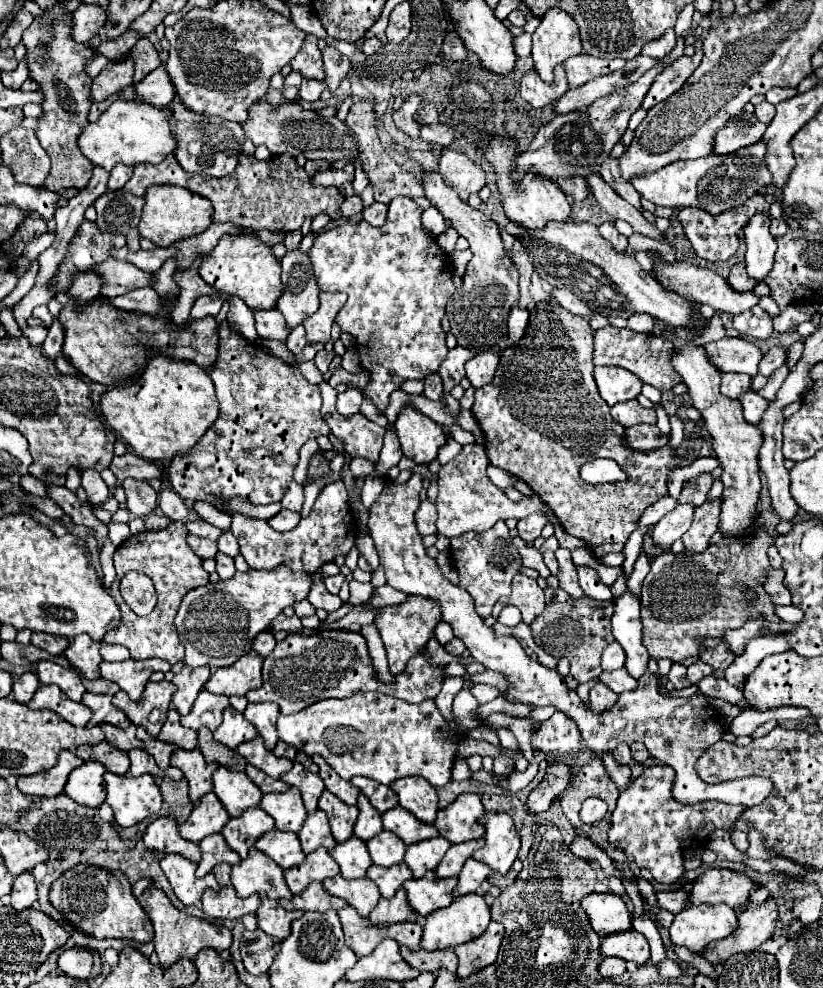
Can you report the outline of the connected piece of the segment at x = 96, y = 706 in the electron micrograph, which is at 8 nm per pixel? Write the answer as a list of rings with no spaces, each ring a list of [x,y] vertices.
[[[85,692],[83,704],[87,704],[93,710],[93,718],[89,720],[89,726],[97,726],[101,722],[109,722],[119,728],[129,728],[131,720],[113,704],[113,696],[109,694],[91,694]]]

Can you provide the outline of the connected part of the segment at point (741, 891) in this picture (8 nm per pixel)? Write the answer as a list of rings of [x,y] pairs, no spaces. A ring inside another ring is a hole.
[[[709,868],[693,882],[691,904],[727,904],[731,908],[743,908],[749,902],[751,890],[757,884],[743,872],[729,868]]]

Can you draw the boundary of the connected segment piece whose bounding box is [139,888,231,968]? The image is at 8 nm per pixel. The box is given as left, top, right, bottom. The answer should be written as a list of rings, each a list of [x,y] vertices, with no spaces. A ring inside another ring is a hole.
[[[147,888],[141,896],[139,896],[139,904],[143,906],[143,910],[147,912],[147,916],[151,918],[153,922],[153,928],[155,928],[155,938],[153,938],[153,944],[155,944],[155,952],[157,952],[157,958],[159,958],[159,964],[161,968],[167,968],[171,966],[175,960],[179,958],[195,958],[195,954],[203,948],[213,948],[217,952],[223,952],[231,946],[231,930],[225,928],[225,926],[215,926],[215,924],[209,924],[205,920],[199,920],[195,916],[189,916],[189,914],[183,914],[181,910],[177,910],[171,900],[165,896],[163,890],[159,888]]]

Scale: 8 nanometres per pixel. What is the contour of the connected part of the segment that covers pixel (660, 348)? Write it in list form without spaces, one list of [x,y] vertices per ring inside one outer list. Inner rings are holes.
[[[605,326],[595,332],[595,352],[593,352],[593,364],[595,366],[619,366],[633,374],[637,374],[643,382],[655,386],[657,390],[665,392],[681,382],[681,377],[673,366],[669,364],[669,344],[665,340],[653,336],[653,334],[641,334],[631,328],[615,328]]]

